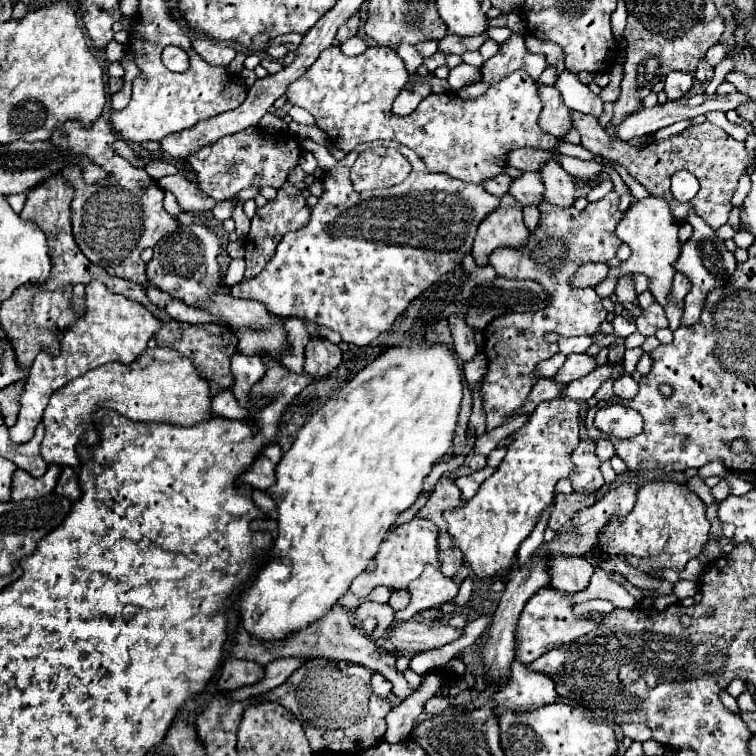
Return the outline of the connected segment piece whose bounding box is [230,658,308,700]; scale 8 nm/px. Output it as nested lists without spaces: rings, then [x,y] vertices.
[[[280,658],[280,660],[274,660],[266,666],[266,676],[264,680],[260,680],[258,684],[250,686],[250,688],[240,688],[240,690],[234,690],[230,692],[234,700],[246,700],[250,696],[258,696],[262,692],[268,692],[280,684],[284,684],[284,680],[296,672],[308,658]]]

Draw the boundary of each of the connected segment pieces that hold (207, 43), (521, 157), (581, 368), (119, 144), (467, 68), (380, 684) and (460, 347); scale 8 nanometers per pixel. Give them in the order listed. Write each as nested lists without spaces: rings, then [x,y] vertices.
[[[196,36],[192,46],[208,64],[214,64],[214,66],[228,66],[236,56],[236,52],[230,46],[210,40],[206,36]]]
[[[520,148],[508,154],[508,164],[526,172],[526,170],[538,170],[546,160],[554,158],[554,150],[538,150],[538,148]]]
[[[572,354],[566,358],[562,368],[556,372],[554,380],[562,380],[562,384],[570,384],[572,380],[578,380],[586,374],[590,374],[596,368],[594,356],[588,354]]]
[[[116,140],[113,144],[113,148],[117,154],[126,158],[133,166],[137,168],[143,167],[143,161],[134,154],[133,150],[124,140]]]
[[[462,62],[460,66],[456,66],[456,68],[450,70],[448,84],[450,84],[452,90],[460,90],[460,88],[464,88],[464,86],[470,86],[470,84],[478,82],[480,78],[482,78],[480,68],[474,68],[474,66]]]
[[[372,674],[372,690],[380,696],[380,698],[386,698],[388,694],[390,694],[390,690],[392,690],[392,684],[382,676],[382,674]]]
[[[450,316],[448,324],[450,324],[450,332],[454,338],[454,348],[456,348],[458,358],[462,362],[470,362],[478,354],[478,348],[474,344],[474,330],[468,328],[466,320],[458,316]]]

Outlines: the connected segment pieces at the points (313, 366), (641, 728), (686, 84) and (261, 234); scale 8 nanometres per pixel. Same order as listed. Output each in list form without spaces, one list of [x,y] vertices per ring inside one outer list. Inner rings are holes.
[[[312,340],[312,346],[320,348],[320,350],[314,350],[312,354],[306,354],[308,356],[308,362],[304,364],[304,372],[316,376],[316,378],[324,378],[328,376],[330,372],[334,372],[340,362],[342,362],[342,352],[338,346],[334,346],[332,342],[328,340]],[[324,348],[324,350],[322,350]]]
[[[620,724],[620,728],[626,738],[636,740],[636,742],[646,742],[652,738],[652,732],[646,724]]]
[[[670,72],[666,76],[666,96],[668,100],[680,100],[692,90],[692,78],[686,72]]]
[[[286,182],[280,190],[276,200],[268,202],[264,208],[256,210],[256,216],[252,218],[252,228],[244,240],[244,260],[246,260],[246,274],[244,280],[250,280],[254,276],[258,276],[262,272],[262,266],[266,266],[266,262],[274,256],[278,242],[282,240],[282,236],[290,230],[300,230],[304,224],[308,224],[310,220],[310,208],[306,206],[304,196],[300,194],[298,188],[294,188],[290,182]]]

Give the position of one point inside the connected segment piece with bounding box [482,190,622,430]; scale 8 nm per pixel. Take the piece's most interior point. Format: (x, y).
(566, 239)

